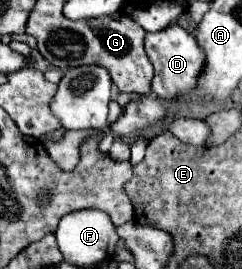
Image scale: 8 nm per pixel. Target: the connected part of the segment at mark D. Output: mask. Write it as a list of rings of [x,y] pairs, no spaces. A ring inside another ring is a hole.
[[[171,24],[159,32],[147,32],[145,52],[155,66],[151,94],[159,94],[163,98],[171,98],[171,94],[179,94],[179,90],[187,90],[187,86],[193,86],[195,78],[199,76],[199,70],[203,70],[203,50],[199,50],[195,38],[179,24]]]

